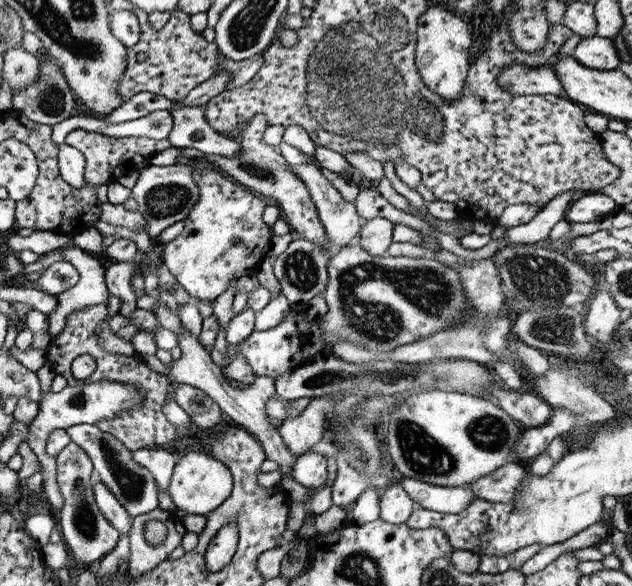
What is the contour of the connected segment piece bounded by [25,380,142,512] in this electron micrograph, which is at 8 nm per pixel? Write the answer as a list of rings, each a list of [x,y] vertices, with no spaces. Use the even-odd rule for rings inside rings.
[[[98,380],[93,384],[80,383],[77,386],[65,385],[59,392],[40,392],[37,414],[28,423],[27,429],[30,431],[25,442],[29,449],[35,454],[38,463],[42,465],[41,489],[47,502],[54,510],[60,512],[63,498],[56,483],[56,460],[47,453],[47,441],[49,433],[55,428],[69,428],[76,424],[97,424],[98,420],[110,419],[118,415],[121,411],[129,411],[133,407],[142,405],[142,394],[136,384],[125,384],[116,380]]]

